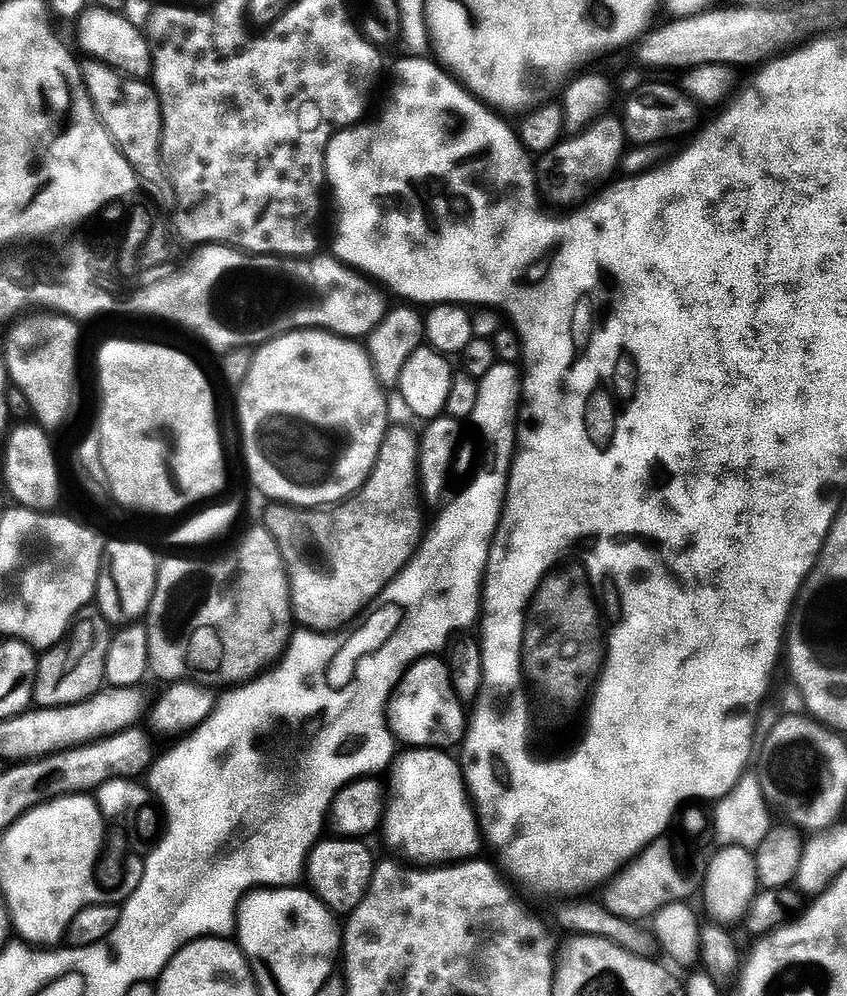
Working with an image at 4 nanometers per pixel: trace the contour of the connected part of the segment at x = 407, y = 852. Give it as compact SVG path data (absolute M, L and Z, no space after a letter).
M408 748L401 751L396 759L392 761L390 774L392 774L392 788L390 784L390 803L387 805L384 813L384 822L382 825L382 837L393 848L397 857L403 858L405 861L411 862L416 866L447 866L457 862L467 862L473 858L479 857L480 844L482 848L482 829L478 819L478 813L470 799L468 785L464 783L464 769L461 761L452 757L451 751L443 748Z

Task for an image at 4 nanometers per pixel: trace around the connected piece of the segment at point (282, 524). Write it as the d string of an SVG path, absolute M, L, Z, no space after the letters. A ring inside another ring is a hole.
M389 427L378 448L380 453L374 456L372 472L370 468L360 491L343 504L317 510L273 503L262 520L263 527L274 534L284 559L295 623L305 629L336 634L351 620L359 621L365 609L377 603L392 580L412 561L422 543L426 524L424 528L420 517L417 433Z

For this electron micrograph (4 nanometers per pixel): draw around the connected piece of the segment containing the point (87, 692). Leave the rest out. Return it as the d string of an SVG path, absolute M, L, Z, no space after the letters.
M99 614L93 616L85 615L73 623L69 633L56 645L55 648L47 649L39 657L36 665L36 685L32 695L36 708L61 708L77 704L83 700L90 699L105 687L106 666L110 662L112 655L112 645L114 643L114 632L107 620Z

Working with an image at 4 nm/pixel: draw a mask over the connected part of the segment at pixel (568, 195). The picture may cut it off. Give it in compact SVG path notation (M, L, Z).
M604 114L593 120L584 131L561 139L555 148L539 157L539 179L556 180L556 189L552 192L554 203L576 206L587 201L609 179L607 176L619 169L620 159L626 151L624 122L623 119L616 117L615 120L608 115Z

